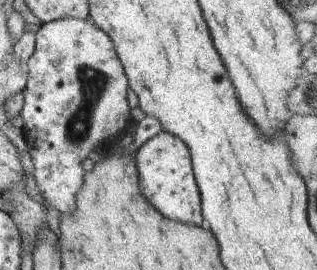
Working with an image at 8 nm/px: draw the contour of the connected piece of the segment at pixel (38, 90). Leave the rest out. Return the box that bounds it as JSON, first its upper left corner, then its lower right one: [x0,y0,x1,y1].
[20,17,133,215]

